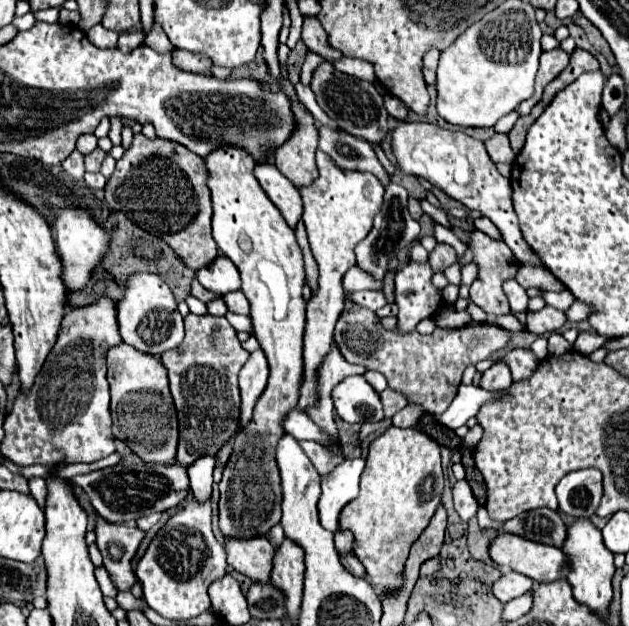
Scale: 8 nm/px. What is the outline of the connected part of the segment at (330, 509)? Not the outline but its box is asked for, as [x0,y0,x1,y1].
[319,458,365,532]

